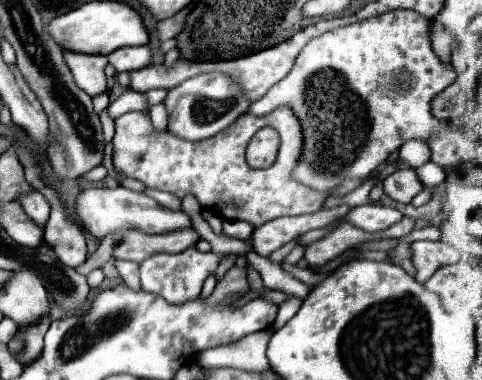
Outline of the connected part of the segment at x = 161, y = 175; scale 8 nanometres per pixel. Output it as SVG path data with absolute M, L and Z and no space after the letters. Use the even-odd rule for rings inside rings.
M277 108L269 116L239 116L229 132L223 130L217 136L201 142L187 142L177 140L177 136L169 136L169 132L155 132L151 120L143 112L127 112L115 120L115 136L113 136L113 166L123 172L125 176L141 180L147 188L165 190L179 198L185 194L195 194L203 208L215 210L221 218L227 220L245 220L251 222L255 228L281 216L299 216L311 214L321 210L323 200L329 194L343 196L355 190L363 180L343 184L337 192L313 192L311 188L293 182L291 170L301 154L301 128L299 120L289 112L289 108ZM271 126L281 136L281 146L277 160L271 168L252 169L246 161L245 153L249 140L253 134L263 128Z

